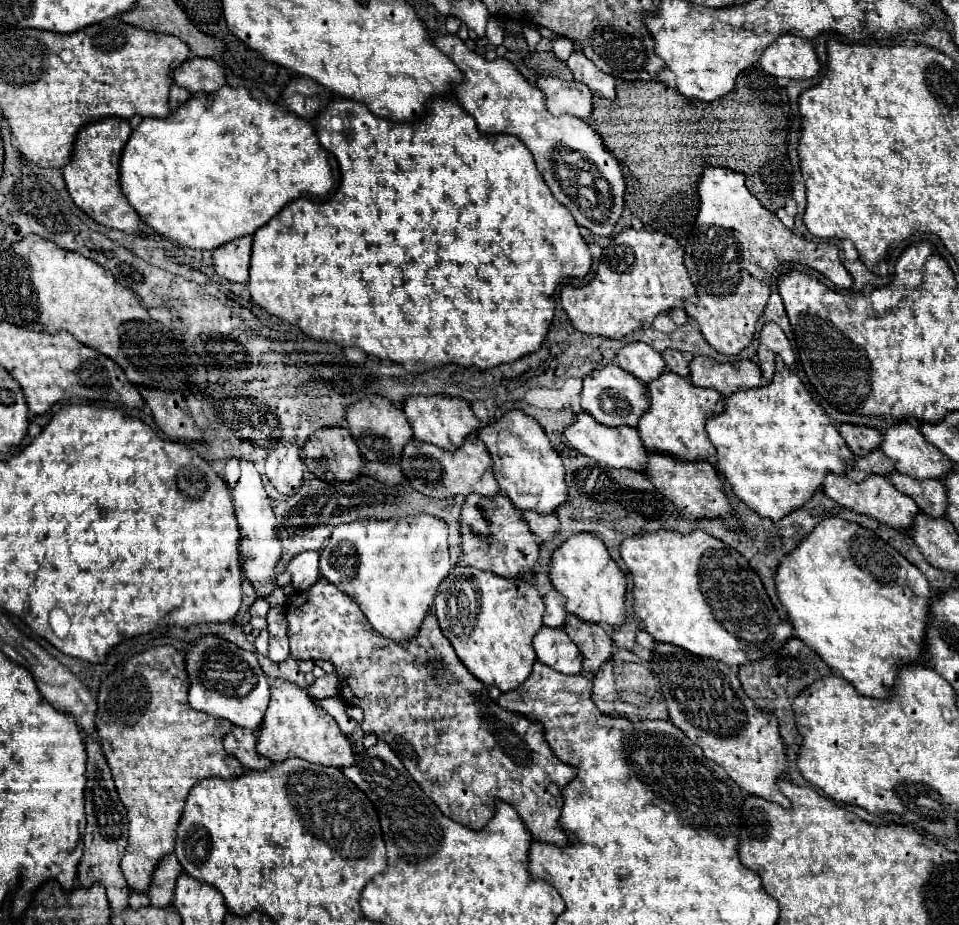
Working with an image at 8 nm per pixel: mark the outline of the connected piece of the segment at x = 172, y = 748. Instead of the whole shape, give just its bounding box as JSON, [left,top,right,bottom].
[96,646,244,892]

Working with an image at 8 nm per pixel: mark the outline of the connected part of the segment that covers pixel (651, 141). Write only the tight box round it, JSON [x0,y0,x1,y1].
[592,66,816,240]

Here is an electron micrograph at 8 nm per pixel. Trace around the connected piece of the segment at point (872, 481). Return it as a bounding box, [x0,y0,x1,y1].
[822,472,920,530]

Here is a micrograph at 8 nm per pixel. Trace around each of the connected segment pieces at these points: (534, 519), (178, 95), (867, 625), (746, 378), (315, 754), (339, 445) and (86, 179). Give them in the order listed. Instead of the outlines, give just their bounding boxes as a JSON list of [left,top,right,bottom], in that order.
[[522,510,558,542],[170,84,192,110],[774,516,932,698],[690,356,762,396],[258,678,354,768],[306,426,362,480],[62,116,142,234]]

